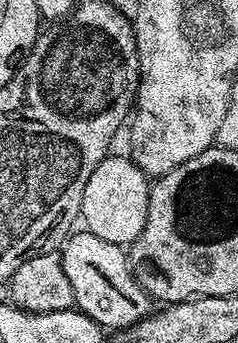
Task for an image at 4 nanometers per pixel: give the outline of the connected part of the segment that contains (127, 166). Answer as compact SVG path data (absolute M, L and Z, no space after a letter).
M109 155L94 167L90 179L86 179L86 191L82 191L80 217L83 228L89 233L106 239L121 247L131 246L134 239L146 227L148 218L148 191L150 178L134 164L131 156L115 157Z

